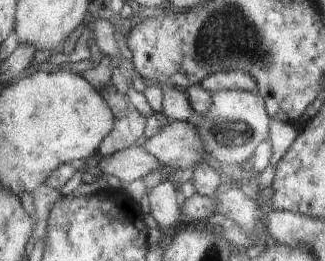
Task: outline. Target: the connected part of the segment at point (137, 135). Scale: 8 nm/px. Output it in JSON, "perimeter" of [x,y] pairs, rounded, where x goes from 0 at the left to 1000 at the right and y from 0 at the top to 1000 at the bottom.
{"perimeter":[[[345,314],[308,337],[308,349],[351,429],[354,487],[317,533],[298,590],[308,602],[335,602],[360,579],[391,575],[400,559],[437,559],[452,456],[425,433],[388,360],[357,345]]]}

